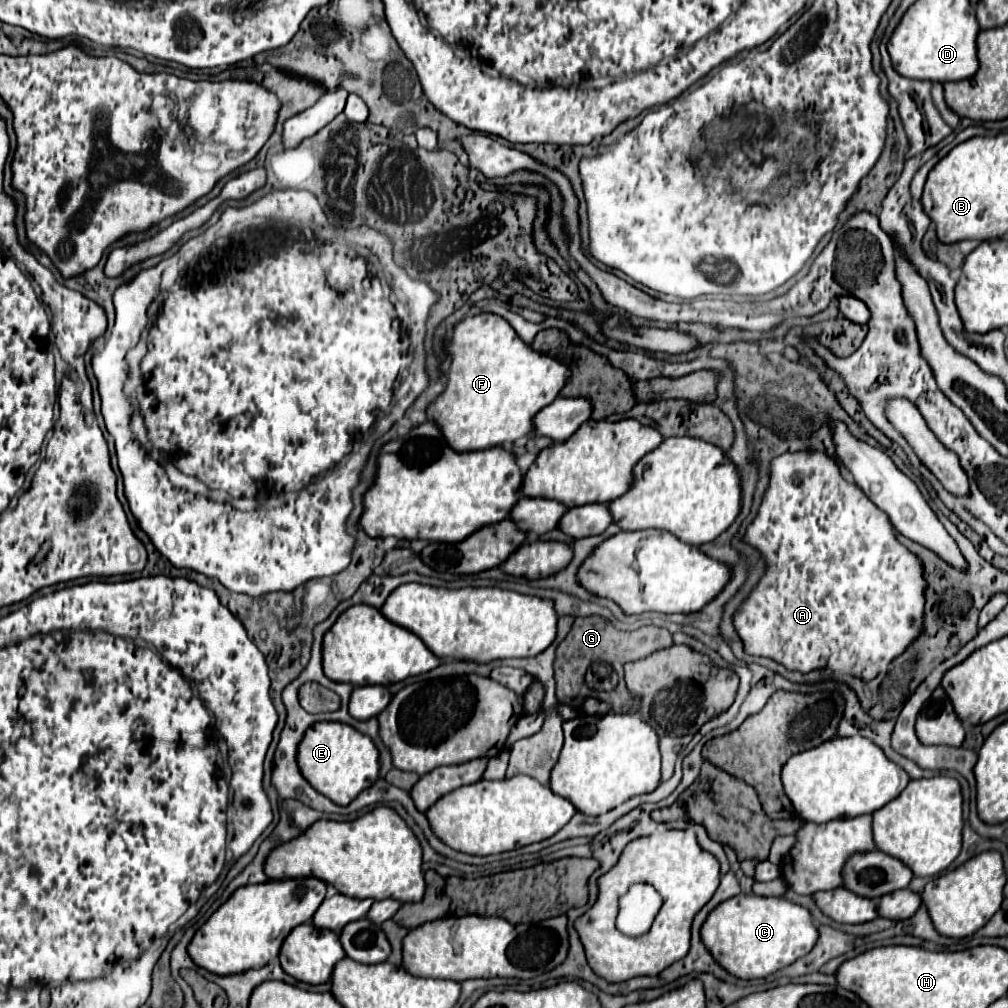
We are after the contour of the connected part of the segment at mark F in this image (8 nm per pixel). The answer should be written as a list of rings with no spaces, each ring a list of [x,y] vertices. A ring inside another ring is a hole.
[[[495,314],[467,316],[459,324],[455,324],[451,340],[445,342],[445,352],[451,358],[447,384],[445,390],[427,406],[427,420],[433,420],[435,426],[443,430],[447,444],[459,452],[485,450],[505,442],[511,444],[521,436],[533,434],[531,418],[559,396],[559,390],[569,378],[569,370],[561,362],[535,352],[515,334],[515,330],[503,318]]]

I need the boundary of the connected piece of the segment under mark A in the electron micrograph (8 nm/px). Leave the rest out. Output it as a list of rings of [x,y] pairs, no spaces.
[[[801,450],[799,454],[781,454],[771,460],[769,486],[763,494],[757,516],[747,526],[743,540],[761,552],[767,566],[759,584],[751,590],[747,600],[733,614],[735,632],[743,640],[743,648],[747,654],[771,658],[783,664],[787,670],[797,670],[801,674],[807,674],[811,670],[829,670],[859,678],[863,682],[871,682],[881,670],[887,670],[887,666],[897,658],[897,654],[903,654],[903,650],[907,650],[907,646],[915,642],[915,638],[919,638],[919,630],[923,630],[923,606],[925,606],[923,590],[927,588],[927,582],[923,578],[923,566],[919,558],[915,558],[915,554],[911,554],[903,544],[899,544],[895,528],[891,526],[887,514],[875,508],[873,502],[869,502],[869,498],[859,490],[855,482],[847,482],[841,476],[837,462],[827,458],[827,454],[807,454],[807,450]]]

